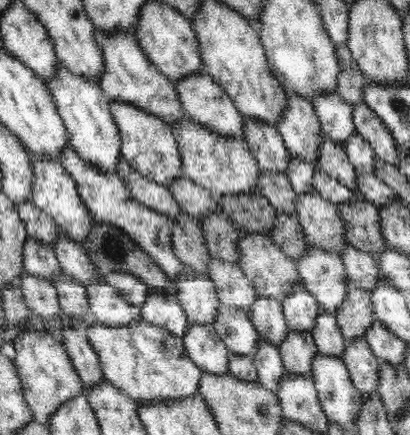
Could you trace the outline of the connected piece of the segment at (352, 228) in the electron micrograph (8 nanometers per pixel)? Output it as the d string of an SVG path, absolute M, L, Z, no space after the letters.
M353 197L348 203L339 204L338 209L345 221L349 245L373 257L388 249L381 234L380 209L373 202Z

